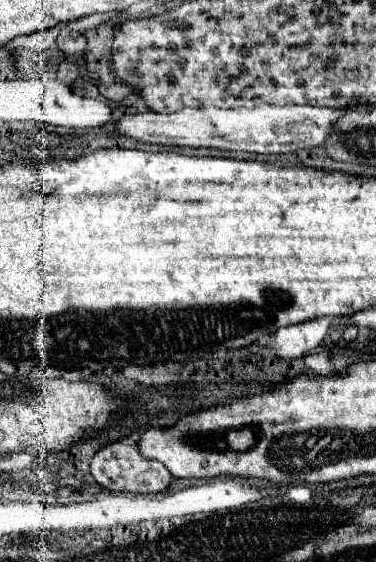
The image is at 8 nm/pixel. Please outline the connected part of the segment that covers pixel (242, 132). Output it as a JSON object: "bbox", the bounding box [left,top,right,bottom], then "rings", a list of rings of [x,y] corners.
{"bbox":[114,104,346,154],"rings":[[[262,104],[246,110],[222,110],[222,108],[182,108],[174,112],[144,112],[136,116],[124,116],[114,130],[114,136],[130,136],[150,144],[162,146],[188,146],[188,148],[218,148],[256,154],[286,154],[302,148],[316,148],[332,134],[334,124],[346,114],[346,110],[320,108],[320,106],[274,106]]]}

